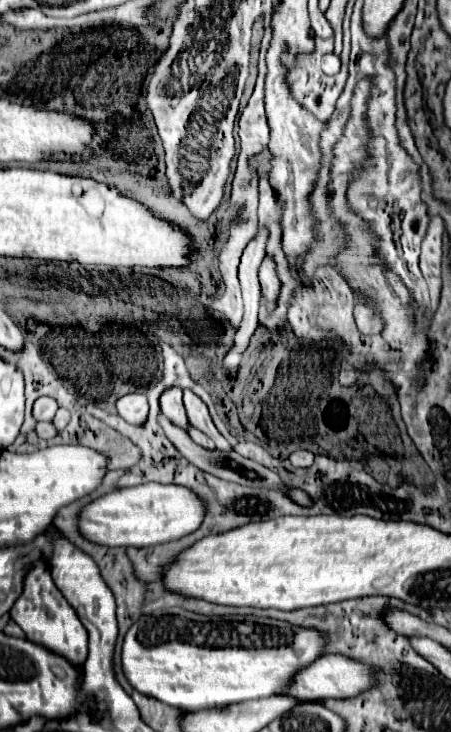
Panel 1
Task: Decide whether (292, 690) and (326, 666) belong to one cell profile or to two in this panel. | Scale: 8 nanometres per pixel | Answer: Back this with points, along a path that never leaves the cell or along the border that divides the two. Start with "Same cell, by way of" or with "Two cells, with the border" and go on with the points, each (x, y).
Same cell, by way of (299, 685)

